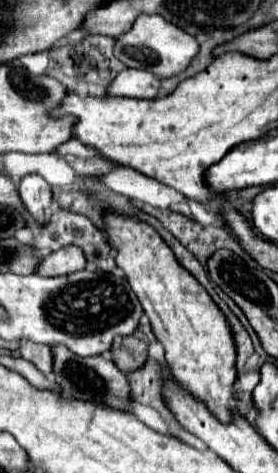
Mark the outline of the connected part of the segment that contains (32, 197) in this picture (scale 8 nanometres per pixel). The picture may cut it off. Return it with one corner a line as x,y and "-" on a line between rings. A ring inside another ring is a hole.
36,173
26,175
20,181
18,187
20,199
28,213
36,219
38,225
46,225
46,219
50,219
50,203
52,203
52,189
50,185

